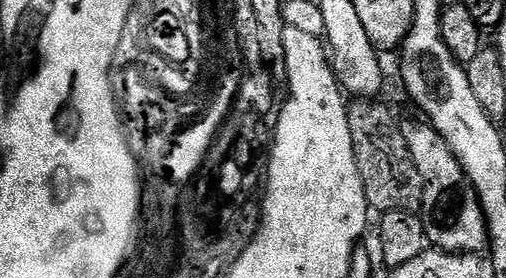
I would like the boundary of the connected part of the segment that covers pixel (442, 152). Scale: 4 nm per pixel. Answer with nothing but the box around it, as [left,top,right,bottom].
[402,120,488,254]

